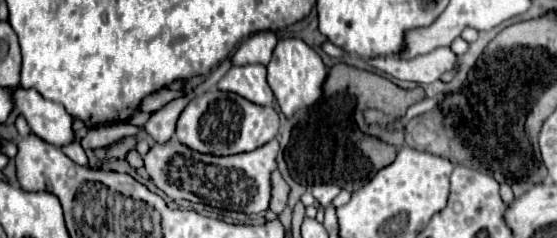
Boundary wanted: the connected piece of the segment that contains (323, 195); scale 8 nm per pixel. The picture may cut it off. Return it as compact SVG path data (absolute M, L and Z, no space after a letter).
M323 183L323 185L317 185L315 189L313 189L313 197L323 205L323 207L327 207L327 205L331 205L331 201L339 195L339 187L337 185L329 185L329 183Z

